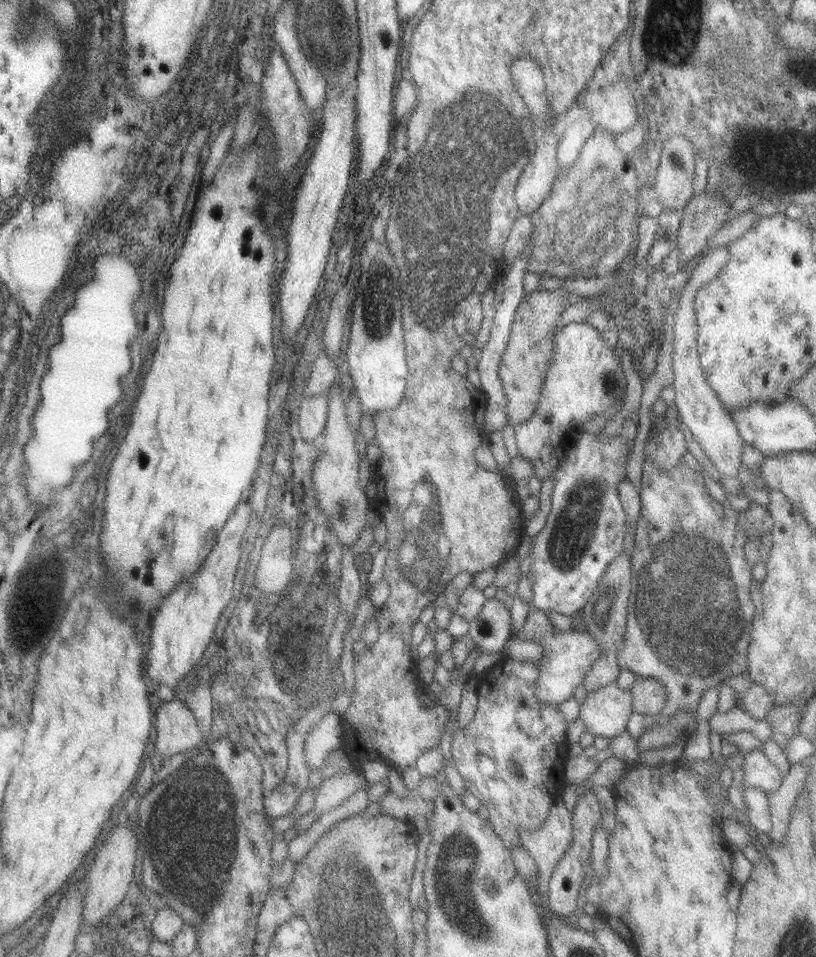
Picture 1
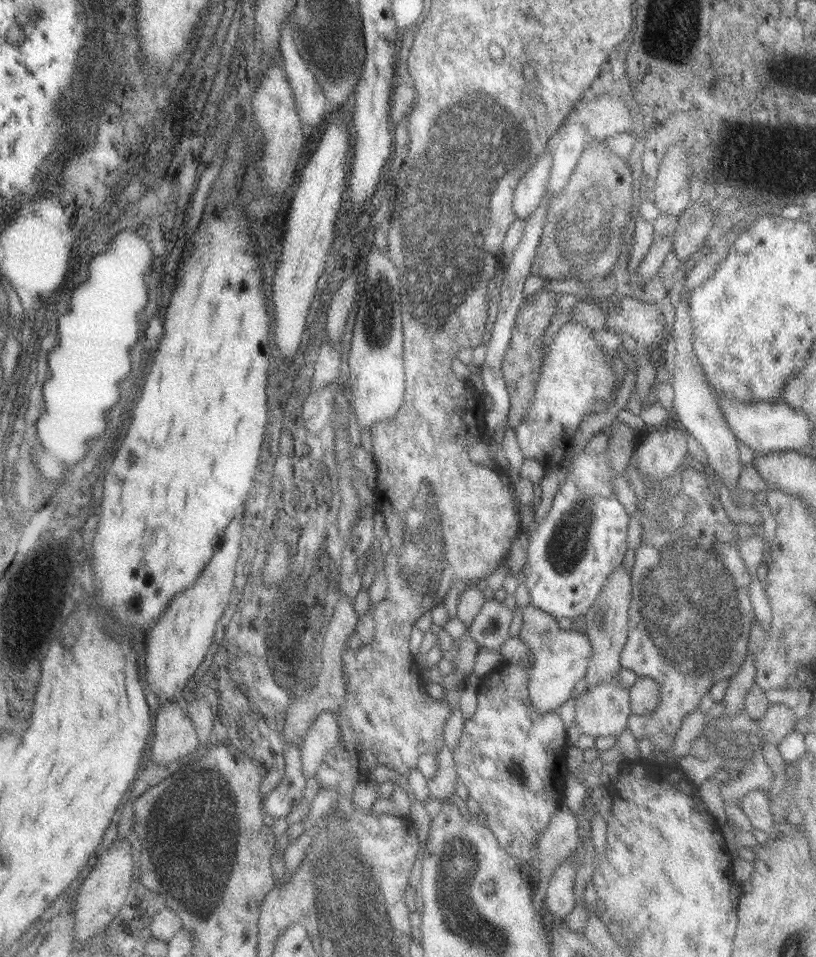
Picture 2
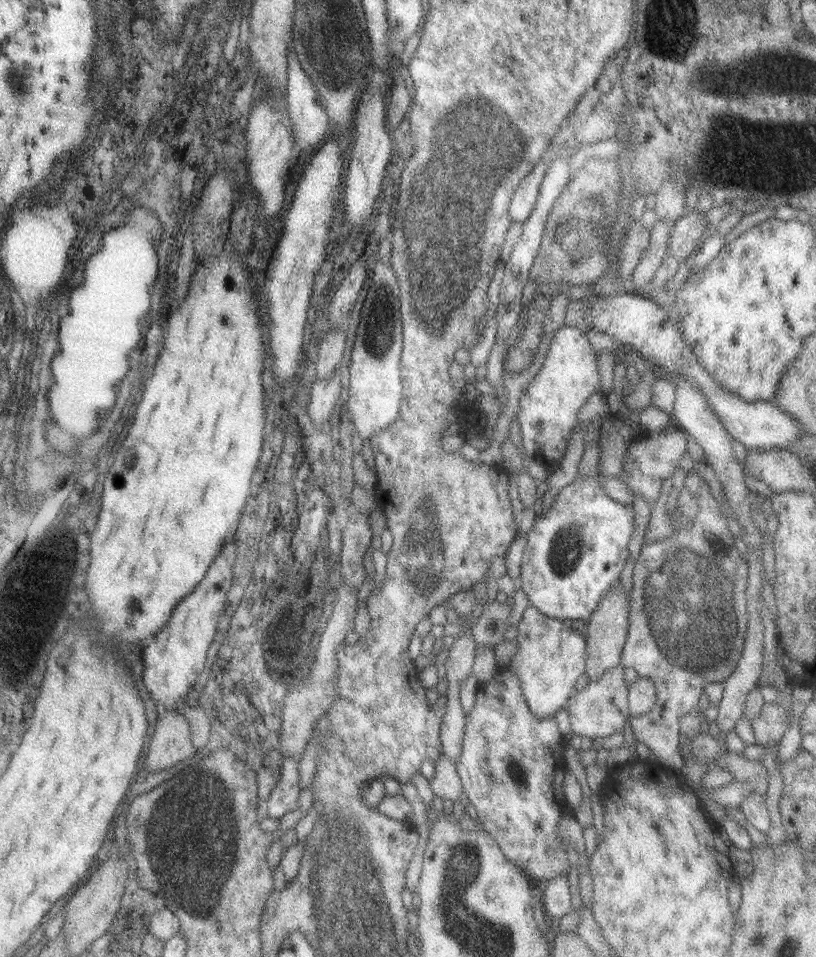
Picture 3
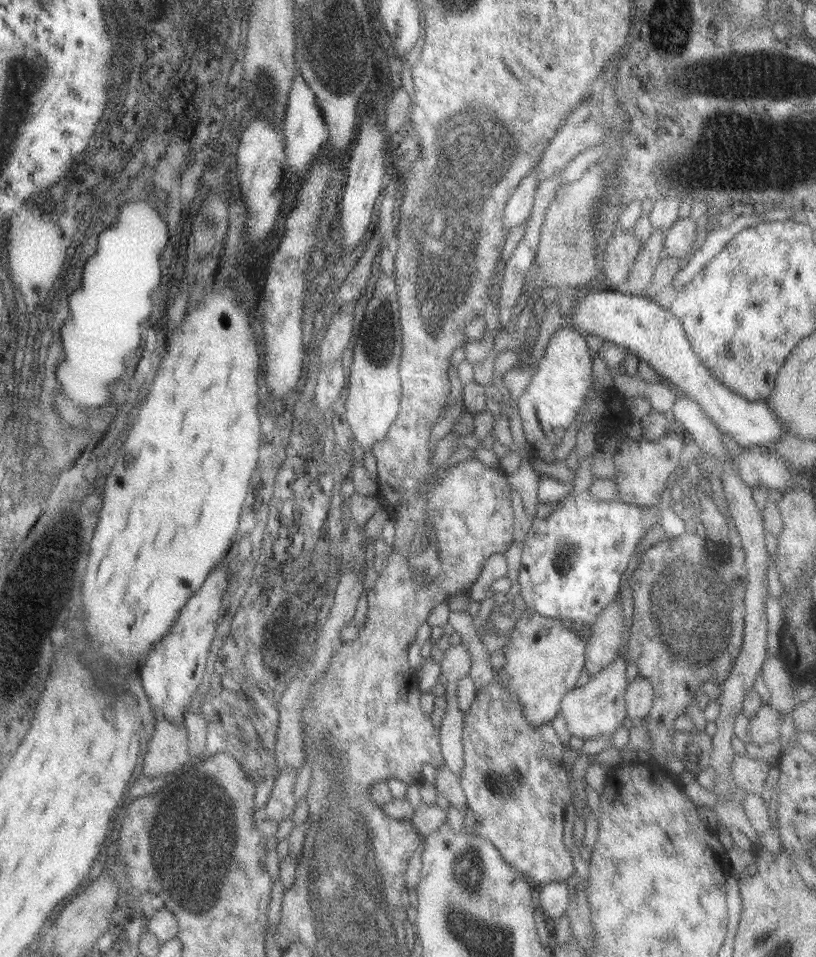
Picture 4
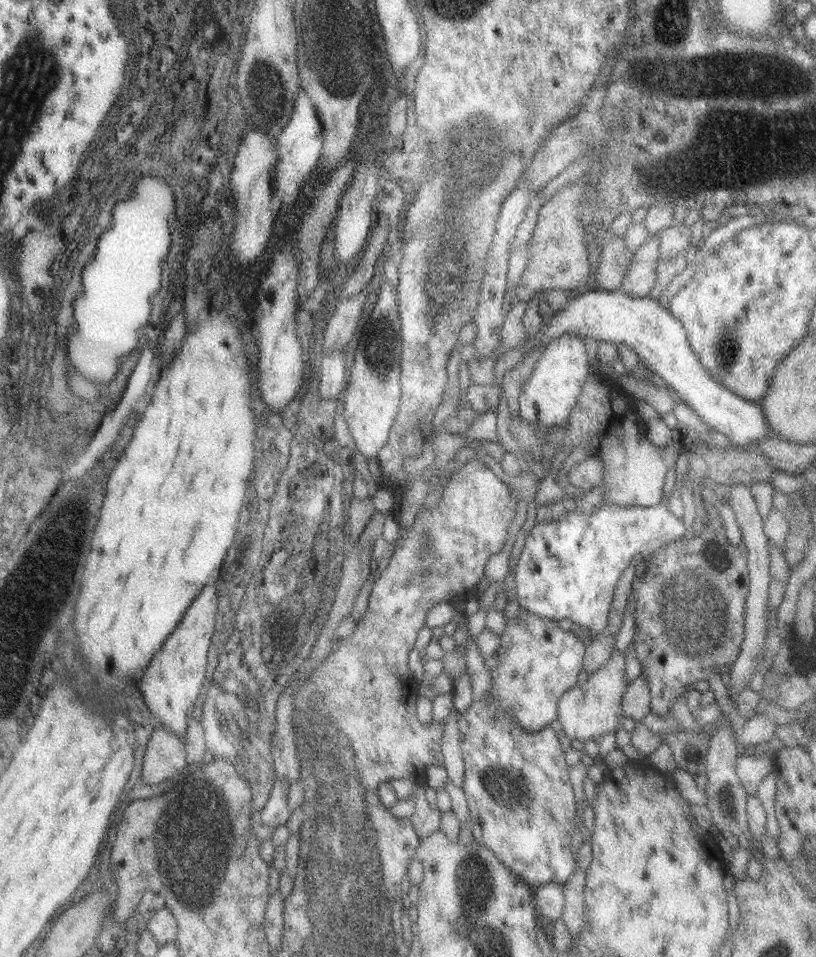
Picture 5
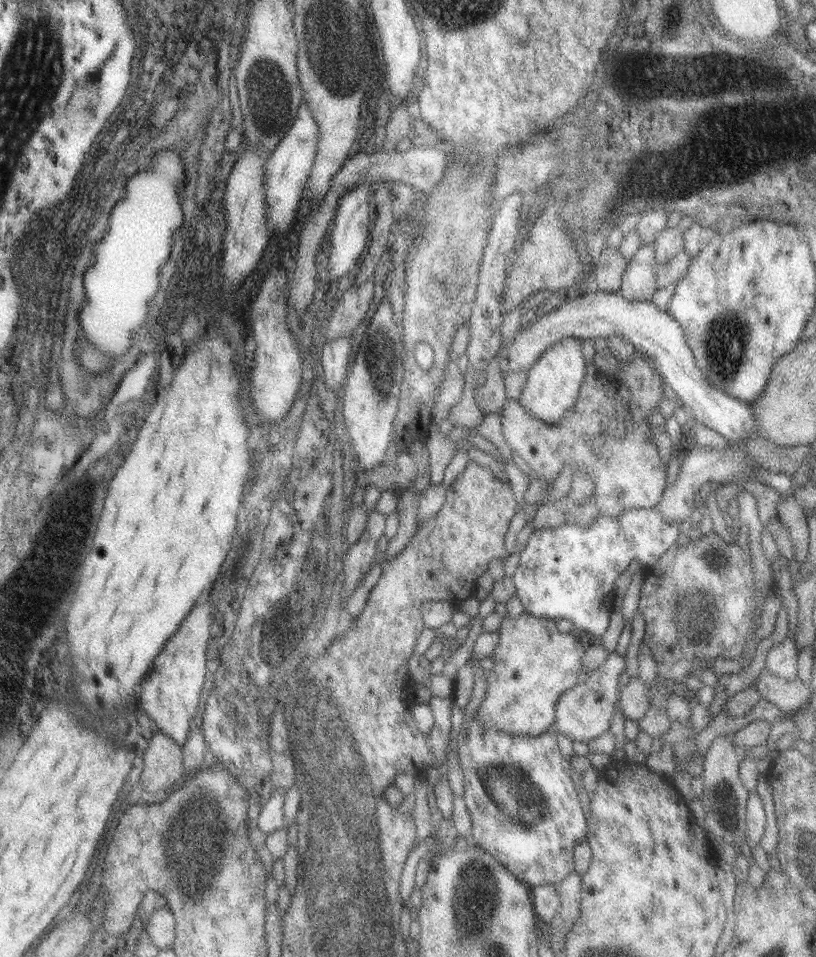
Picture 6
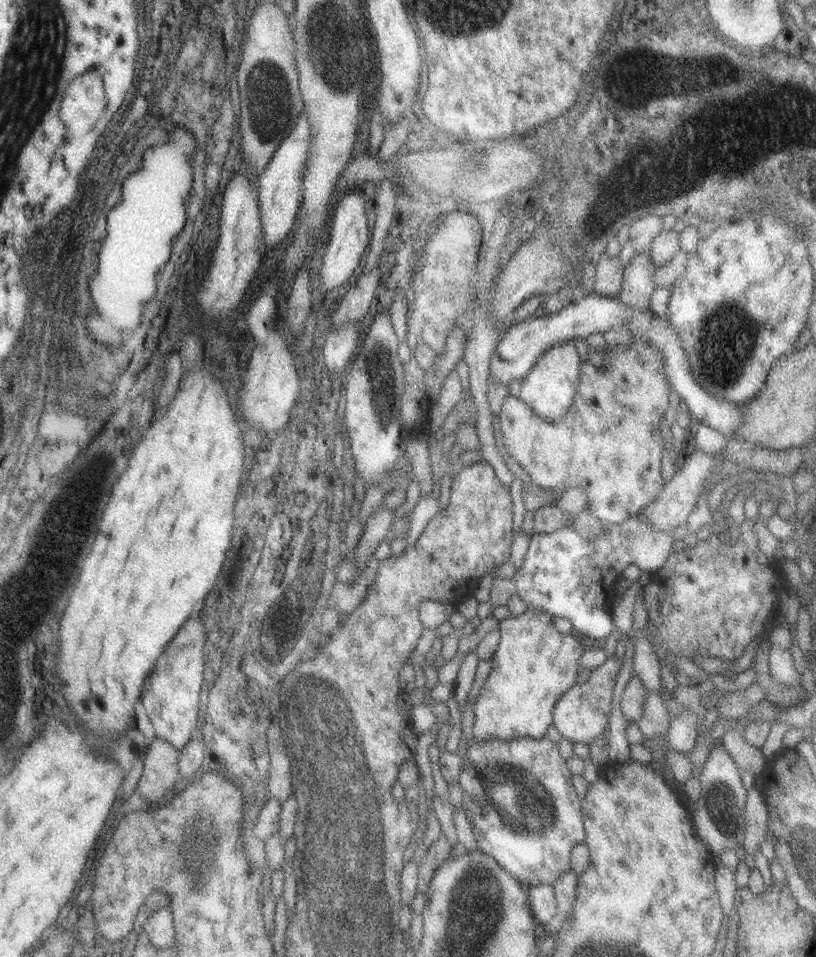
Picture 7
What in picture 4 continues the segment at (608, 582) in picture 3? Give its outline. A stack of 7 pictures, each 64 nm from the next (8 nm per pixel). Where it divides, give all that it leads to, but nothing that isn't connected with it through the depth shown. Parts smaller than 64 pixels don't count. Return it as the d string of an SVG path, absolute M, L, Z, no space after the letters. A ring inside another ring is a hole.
M571 490L556 503L556 508L546 517L532 520L526 538L522 542L519 570L516 583L519 584L519 596L525 609L533 610L543 618L551 618L561 622L583 622L590 627L596 615L609 601L615 598L619 590L619 581L626 566L631 560L631 553L648 529L663 529L666 539L682 534L690 525L671 508L670 490L662 492L658 504L639 511L635 505L623 505L605 500L598 500L590 494L590 490L574 492Z

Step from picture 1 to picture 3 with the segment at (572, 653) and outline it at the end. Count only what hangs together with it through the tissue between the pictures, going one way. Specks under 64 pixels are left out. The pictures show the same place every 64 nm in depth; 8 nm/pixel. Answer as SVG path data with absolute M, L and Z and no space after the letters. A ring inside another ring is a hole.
M529 605L516 626L514 654L506 668L517 677L531 715L535 719L553 718L554 712L560 710L575 691L575 680L584 673L585 639L563 626L561 621L541 615Z

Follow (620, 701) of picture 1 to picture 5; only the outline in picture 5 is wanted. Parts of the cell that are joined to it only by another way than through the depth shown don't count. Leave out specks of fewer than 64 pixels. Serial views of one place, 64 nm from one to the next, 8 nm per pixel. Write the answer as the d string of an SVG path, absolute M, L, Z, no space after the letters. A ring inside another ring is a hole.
M613 652L609 660L595 672L588 673L587 680L578 682L566 690L557 700L556 719L568 739L598 740L600 736L613 732L621 724L621 696L627 681L624 679L624 655Z

